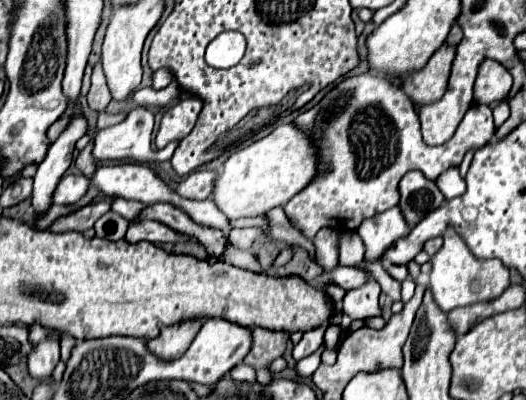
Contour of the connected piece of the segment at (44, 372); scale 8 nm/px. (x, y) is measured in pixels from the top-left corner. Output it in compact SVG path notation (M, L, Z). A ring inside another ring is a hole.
M40 324L30 326L30 340L38 342L34 352L28 356L28 372L34 380L50 380L56 364L60 362L58 334L54 330L42 328Z

